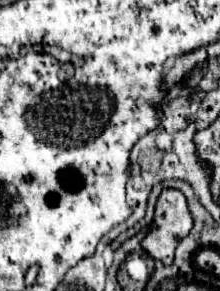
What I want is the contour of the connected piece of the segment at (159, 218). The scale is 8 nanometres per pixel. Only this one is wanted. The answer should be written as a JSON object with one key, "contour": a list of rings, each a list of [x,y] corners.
{"contour":[[[164,188],[156,204],[152,228],[148,236],[142,240],[142,248],[152,258],[164,264],[172,264],[178,242],[190,230],[190,210],[184,194],[174,188]]]}

